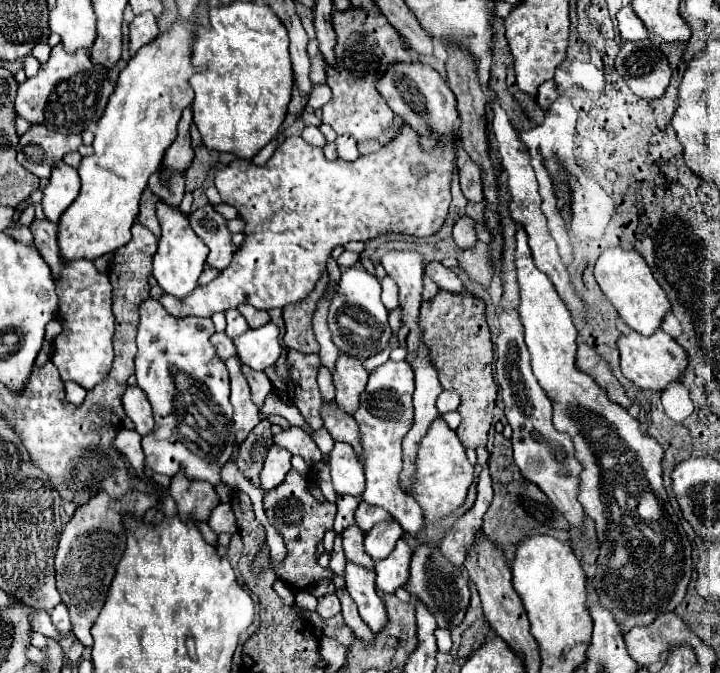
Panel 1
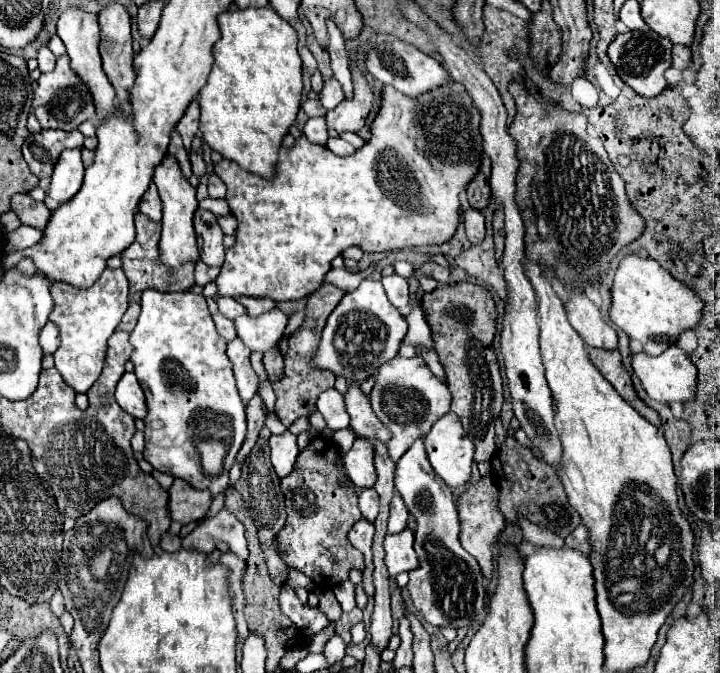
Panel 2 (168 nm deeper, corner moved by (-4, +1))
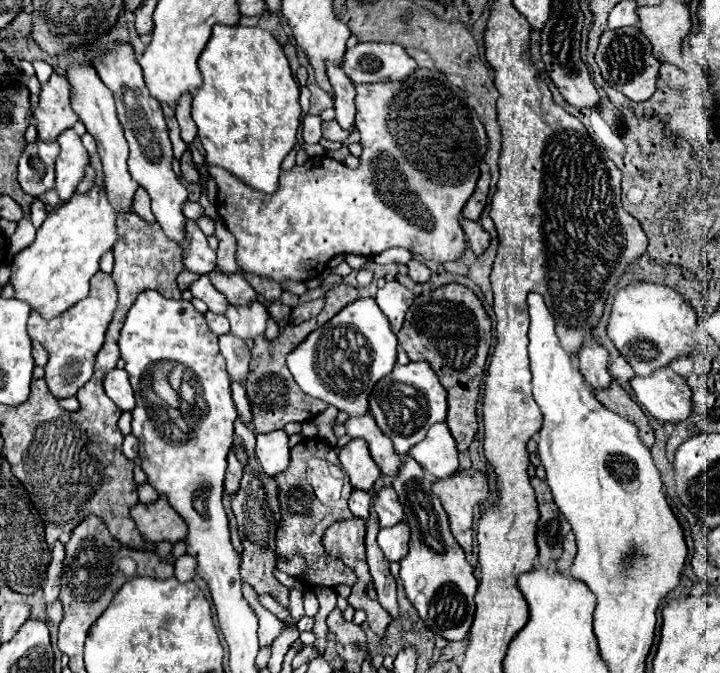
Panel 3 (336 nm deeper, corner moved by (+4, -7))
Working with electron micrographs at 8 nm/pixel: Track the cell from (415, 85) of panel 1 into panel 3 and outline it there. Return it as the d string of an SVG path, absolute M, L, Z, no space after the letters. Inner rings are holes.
M359 42L351 48L345 50L343 58L343 70L351 78L353 84L363 84L363 82L399 82L405 80L413 70L417 70L417 62L405 52L403 46L399 44L375 44L375 42Z

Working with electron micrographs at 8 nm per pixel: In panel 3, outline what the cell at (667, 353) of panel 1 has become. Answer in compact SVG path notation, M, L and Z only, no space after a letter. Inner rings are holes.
M669 366L659 368L653 376L631 380L637 402L659 422L677 424L691 414L691 388Z

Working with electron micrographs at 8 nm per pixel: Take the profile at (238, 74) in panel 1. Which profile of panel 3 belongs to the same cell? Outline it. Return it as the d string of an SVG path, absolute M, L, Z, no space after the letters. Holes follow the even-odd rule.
M213 26L213 34L199 56L203 84L193 96L191 116L199 128L207 164L215 164L231 172L247 186L273 194L279 188L279 172L283 158L297 144L297 128L301 124L299 86L293 80L289 62L281 44L259 26Z

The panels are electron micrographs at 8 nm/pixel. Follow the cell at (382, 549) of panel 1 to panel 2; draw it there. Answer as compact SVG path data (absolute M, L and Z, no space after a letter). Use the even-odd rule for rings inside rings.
M395 494L393 500L391 500L391 514L389 514L387 532L389 534L403 532L407 528L407 516L409 516L409 512L407 512L407 506L403 504L403 498L399 494Z

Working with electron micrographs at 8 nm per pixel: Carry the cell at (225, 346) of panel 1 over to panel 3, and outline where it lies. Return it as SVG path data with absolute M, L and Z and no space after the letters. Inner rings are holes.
M207 312L207 314L205 314L205 318L207 318L209 328L211 328L217 336L221 336L221 334L227 334L227 332L229 332L229 324L227 324L227 318L225 318L223 314Z

